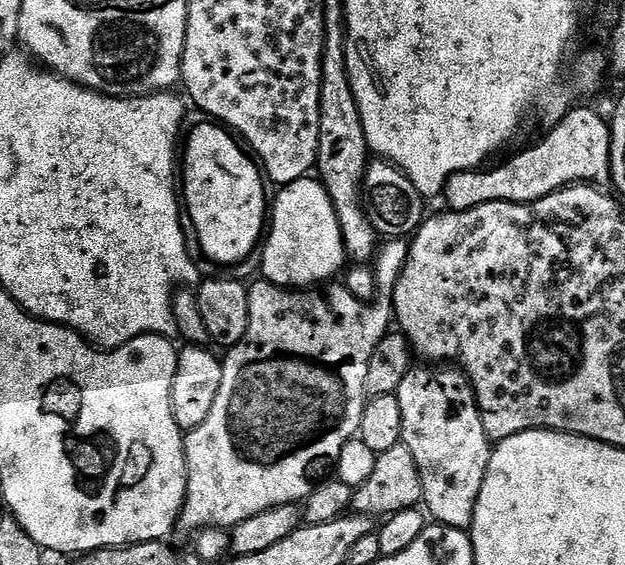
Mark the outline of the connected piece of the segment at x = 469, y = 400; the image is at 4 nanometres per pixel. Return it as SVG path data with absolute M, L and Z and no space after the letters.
M414 365L400 384L397 397L400 401L400 417L404 417L402 443L415 458L416 469L420 469L422 503L429 518L444 527L469 528L474 521L476 501L484 485L492 450L492 440L484 433L484 421L470 378L454 365Z

